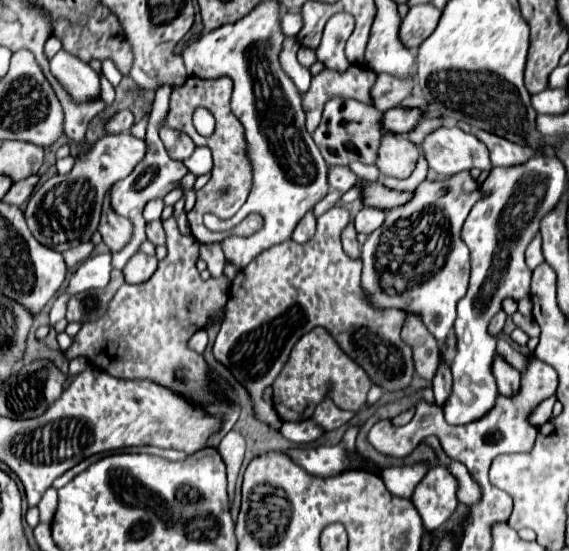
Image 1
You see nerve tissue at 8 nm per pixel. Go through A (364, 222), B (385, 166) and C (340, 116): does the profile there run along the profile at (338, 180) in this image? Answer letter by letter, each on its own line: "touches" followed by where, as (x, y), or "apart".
A: apart
B: apart
C: touches (339, 166)

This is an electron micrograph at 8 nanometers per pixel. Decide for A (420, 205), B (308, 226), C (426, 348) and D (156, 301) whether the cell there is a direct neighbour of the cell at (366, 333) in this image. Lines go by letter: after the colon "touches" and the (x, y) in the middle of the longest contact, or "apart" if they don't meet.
A: touches (368, 296)
B: touches (310, 239)
C: touches (407, 344)
D: touches (228, 295)

